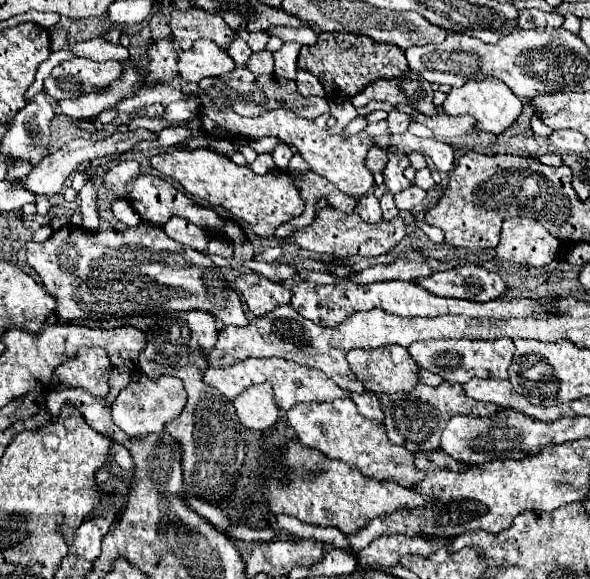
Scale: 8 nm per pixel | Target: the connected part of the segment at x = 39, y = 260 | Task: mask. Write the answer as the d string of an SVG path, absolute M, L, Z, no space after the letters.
M142 222L126 230L90 232L68 224L46 242L27 242L26 258L56 298L58 314L64 320L144 316L156 310L206 310L224 326L248 324L238 292L230 288L210 256L168 238L160 226Z

